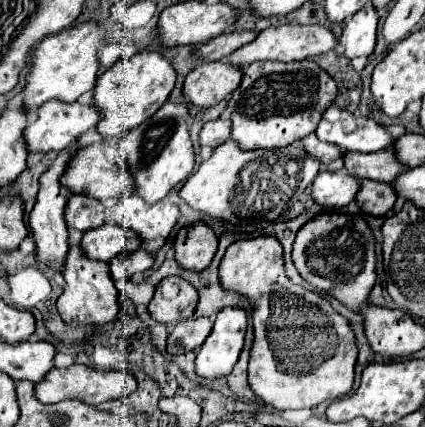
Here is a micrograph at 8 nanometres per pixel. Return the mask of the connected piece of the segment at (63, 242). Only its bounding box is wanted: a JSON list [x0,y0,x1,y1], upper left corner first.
[30,145,78,269]

